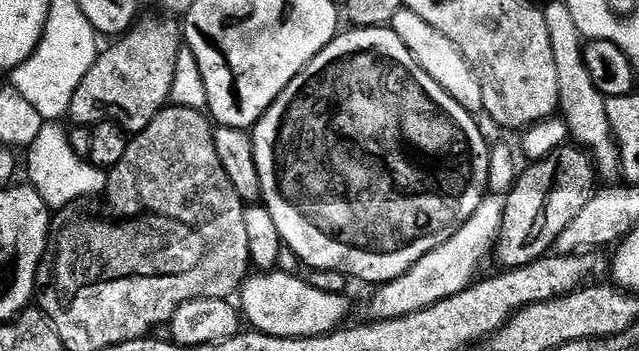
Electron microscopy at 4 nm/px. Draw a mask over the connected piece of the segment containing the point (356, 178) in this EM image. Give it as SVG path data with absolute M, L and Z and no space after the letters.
M389 26L354 27L334 39L306 68L302 75L295 74L285 91L267 106L263 116L252 127L256 169L262 186L261 202L272 213L276 229L283 244L290 247L314 271L340 271L351 280L363 279L366 283L381 285L400 278L405 271L415 267L432 249L444 245L444 241L459 231L476 213L476 209L488 194L486 182L490 176L490 152L486 139L478 128L471 112L466 111L447 91L440 89L426 70L419 65L416 57L396 37Z

